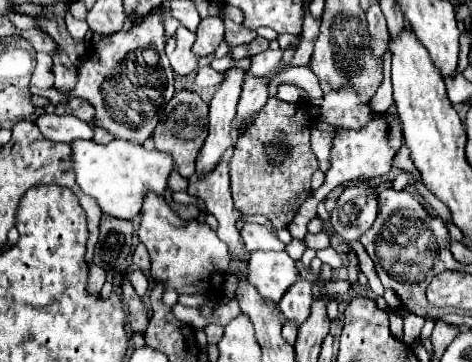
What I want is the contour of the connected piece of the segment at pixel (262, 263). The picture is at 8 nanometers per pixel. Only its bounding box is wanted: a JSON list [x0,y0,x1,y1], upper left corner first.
[249,251,299,303]

